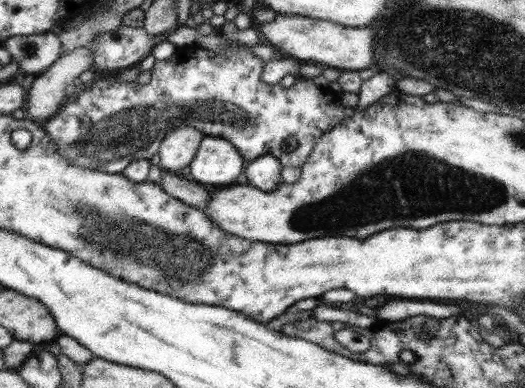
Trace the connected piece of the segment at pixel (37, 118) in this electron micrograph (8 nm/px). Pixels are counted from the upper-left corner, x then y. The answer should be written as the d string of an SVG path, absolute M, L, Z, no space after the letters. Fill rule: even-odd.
M84 45L84 47L78 47L78 49L74 49L74 51L62 53L62 57L56 59L56 61L48 67L48 71L44 71L44 73L40 73L38 77L30 79L30 81L26 83L26 115L30 117L30 121L42 125L42 123L46 123L48 119L52 119L52 117L60 111L62 103L66 101L64 89L66 89L68 85L72 85L72 81L74 81L82 71L86 71L86 69L90 69L90 67L92 67L90 49L88 49L88 45Z

